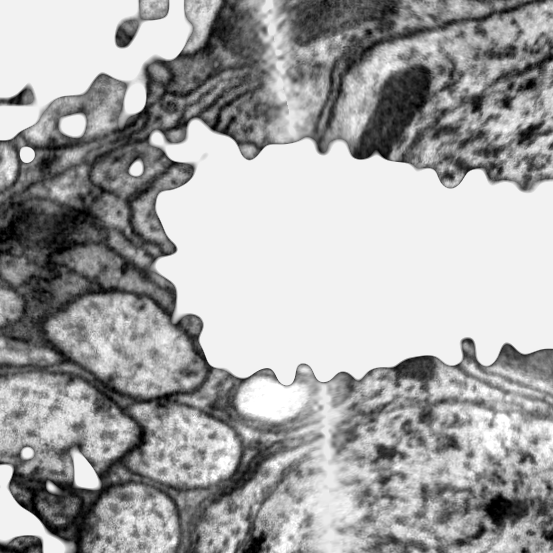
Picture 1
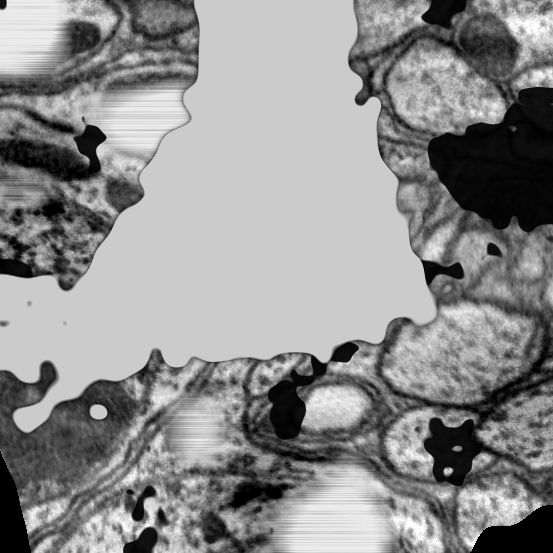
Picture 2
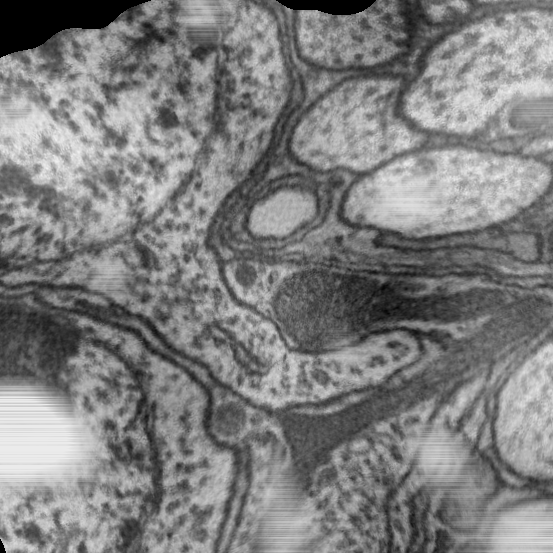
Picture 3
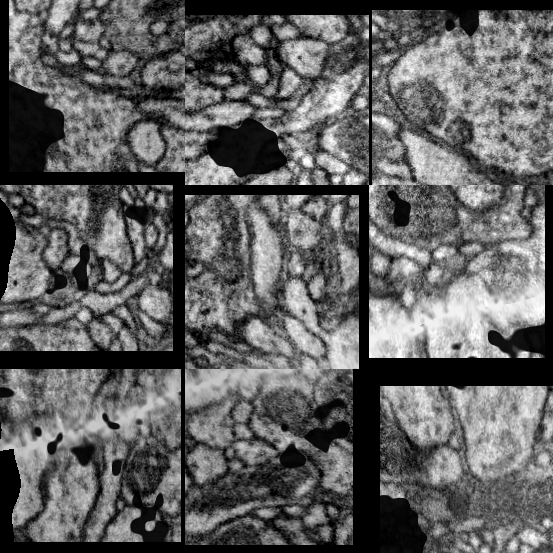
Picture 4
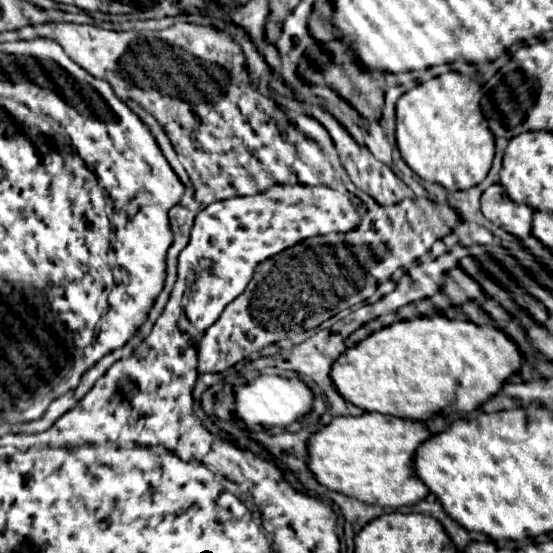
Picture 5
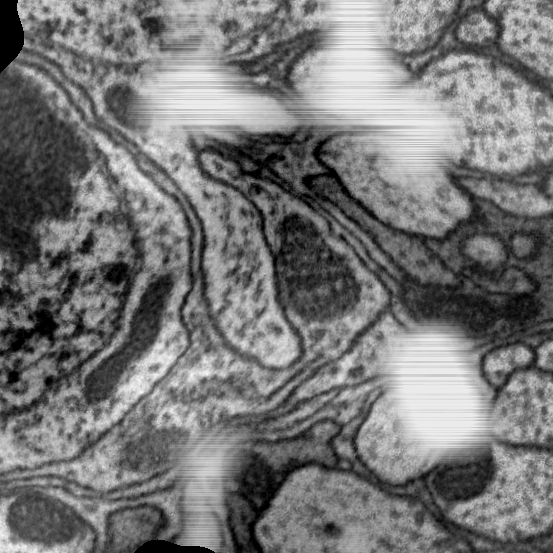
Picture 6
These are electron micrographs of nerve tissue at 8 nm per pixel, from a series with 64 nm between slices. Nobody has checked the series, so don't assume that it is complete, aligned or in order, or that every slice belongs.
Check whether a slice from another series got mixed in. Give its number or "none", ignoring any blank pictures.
4

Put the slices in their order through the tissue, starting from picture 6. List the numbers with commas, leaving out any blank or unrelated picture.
6, 1, 2, 5, 3

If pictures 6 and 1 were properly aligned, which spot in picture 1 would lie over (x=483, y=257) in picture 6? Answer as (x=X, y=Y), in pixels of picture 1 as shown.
(x=43, y=289)

